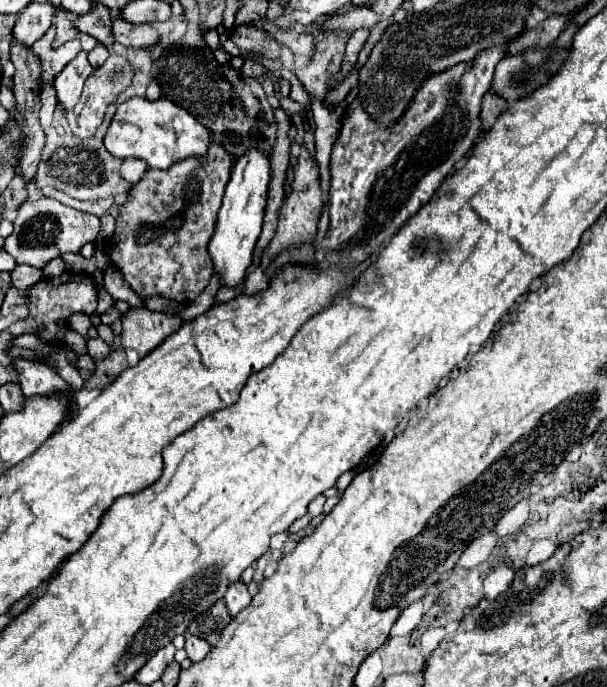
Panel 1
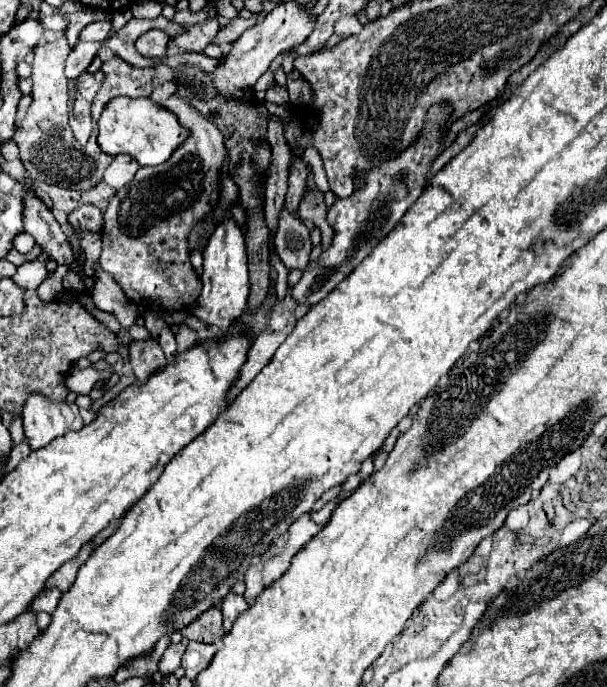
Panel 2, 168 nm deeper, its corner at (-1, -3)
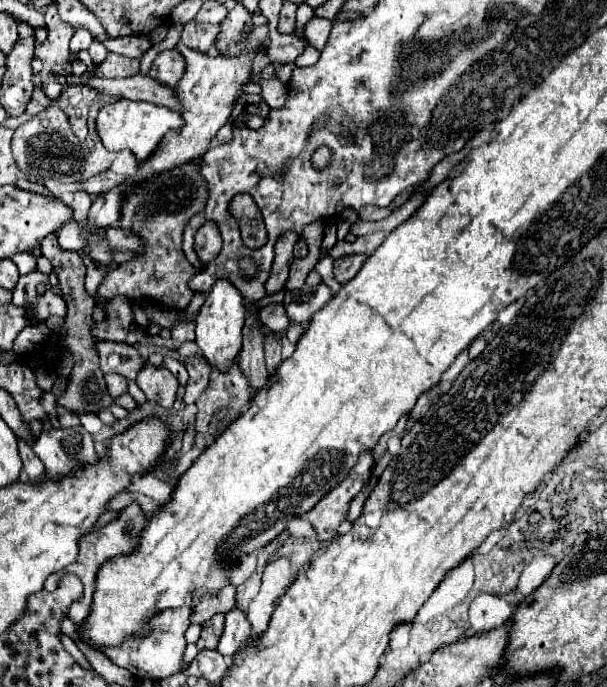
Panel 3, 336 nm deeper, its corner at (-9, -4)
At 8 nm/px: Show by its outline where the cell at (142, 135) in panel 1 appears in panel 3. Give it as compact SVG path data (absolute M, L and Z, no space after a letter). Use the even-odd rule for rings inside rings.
M119 99L111 105L105 105L97 115L97 135L101 137L105 149L107 151L129 149L139 163L149 159L149 155L157 149L157 145L161 143L163 135L169 129L179 129L179 127L183 127L183 119L179 111L171 111L167 107L147 103L147 101Z

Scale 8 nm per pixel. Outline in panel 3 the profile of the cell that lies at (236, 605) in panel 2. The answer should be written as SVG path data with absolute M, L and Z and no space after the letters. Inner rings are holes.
M233 609L225 615L225 631L221 635L221 641L217 645L217 651L223 657L233 657L237 651L249 645L251 635L251 623L247 621L245 613L239 609Z

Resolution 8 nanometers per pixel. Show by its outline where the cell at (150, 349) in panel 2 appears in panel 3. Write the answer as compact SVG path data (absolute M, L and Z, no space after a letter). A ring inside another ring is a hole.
M149 363L139 371L137 385L149 401L155 401L163 409L169 409L173 405L175 393L179 389L179 381L169 369L157 369Z

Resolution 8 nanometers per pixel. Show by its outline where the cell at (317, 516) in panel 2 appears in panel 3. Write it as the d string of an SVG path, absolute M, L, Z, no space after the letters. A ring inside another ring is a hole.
M373 481L371 483L367 483L365 487L363 487L363 491L351 501L351 507L349 507L349 521L353 523L355 519L359 519L359 515L361 515L361 511L363 511L363 505L365 505L365 501L367 501L367 497L369 497L369 493L371 493L371 489L373 489Z

